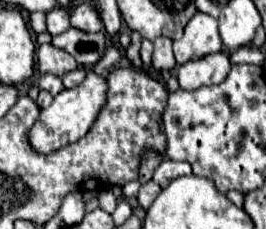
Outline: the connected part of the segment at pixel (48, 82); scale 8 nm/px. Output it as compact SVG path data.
M41 75L41 79L39 79L39 87L45 89L45 91L49 91L53 97L65 89L63 83L61 83L61 79L59 79L57 75Z

